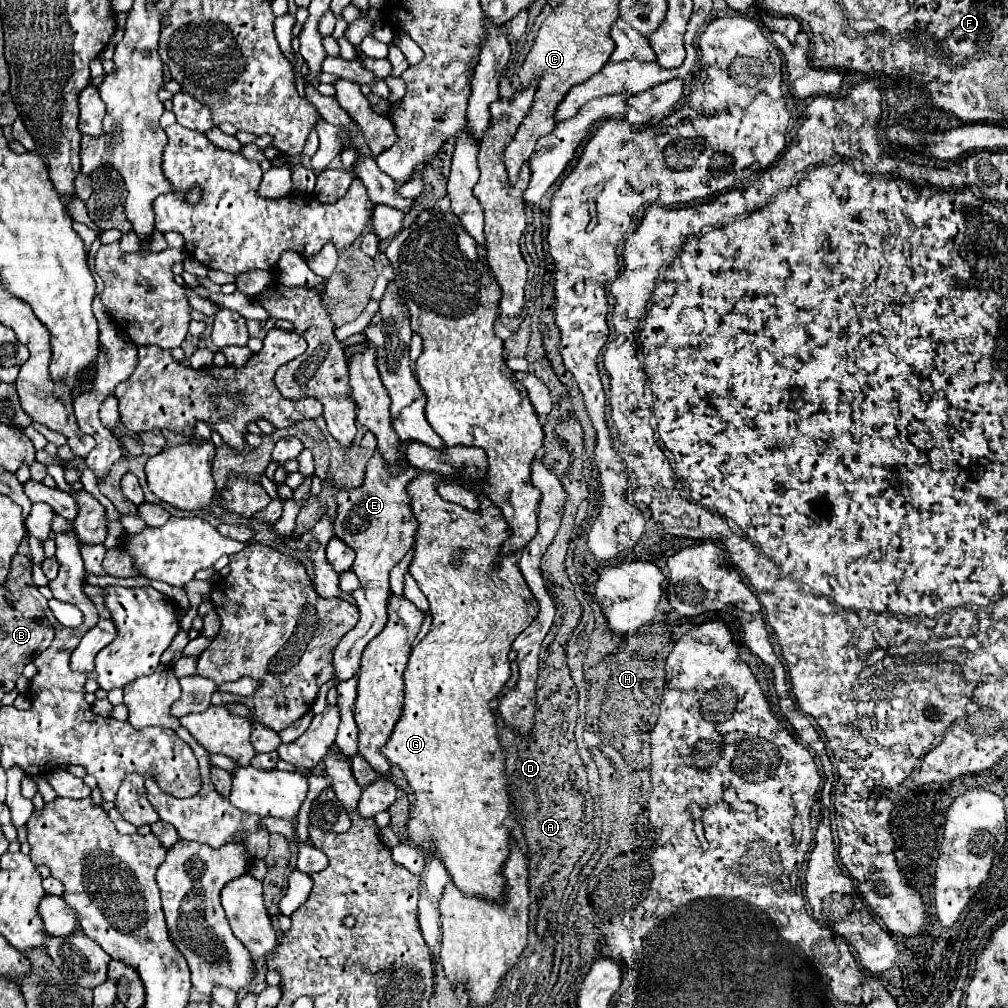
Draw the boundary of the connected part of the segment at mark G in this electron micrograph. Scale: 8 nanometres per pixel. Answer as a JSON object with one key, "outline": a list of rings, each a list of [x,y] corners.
{"outline":[[[420,472],[408,484],[410,510],[418,520],[414,558],[408,570],[430,602],[432,630],[410,654],[406,668],[406,708],[380,752],[404,770],[408,784],[414,788],[408,840],[428,852],[440,852],[446,870],[462,892],[496,900],[504,892],[500,868],[508,858],[510,828],[502,822],[510,816],[510,804],[504,756],[496,738],[496,718],[490,700],[502,692],[510,678],[508,652],[512,642],[534,622],[540,606],[520,574],[516,552],[502,554],[502,546],[512,534],[502,512],[486,494],[478,496],[480,508],[476,512],[446,502],[436,492],[442,480],[444,476],[440,474]]]}

